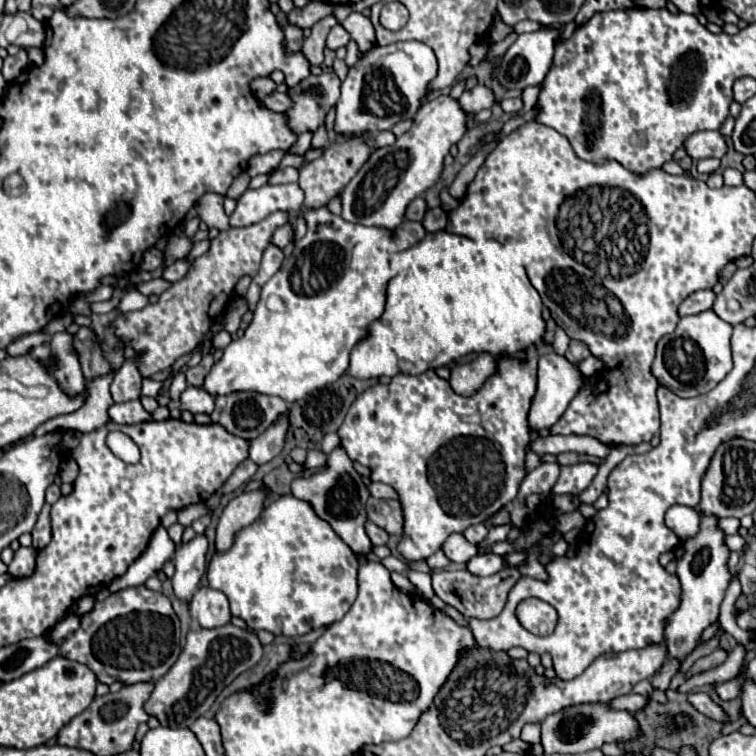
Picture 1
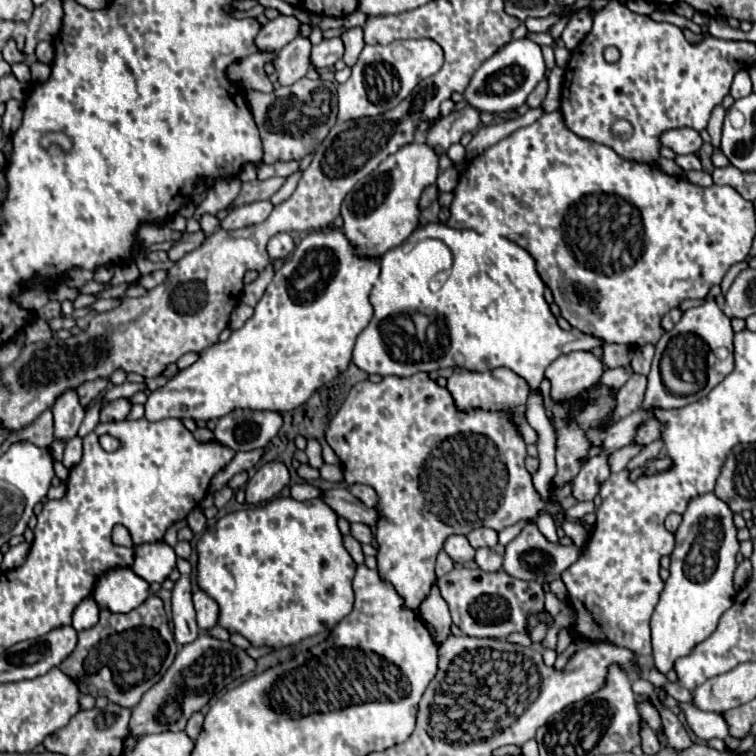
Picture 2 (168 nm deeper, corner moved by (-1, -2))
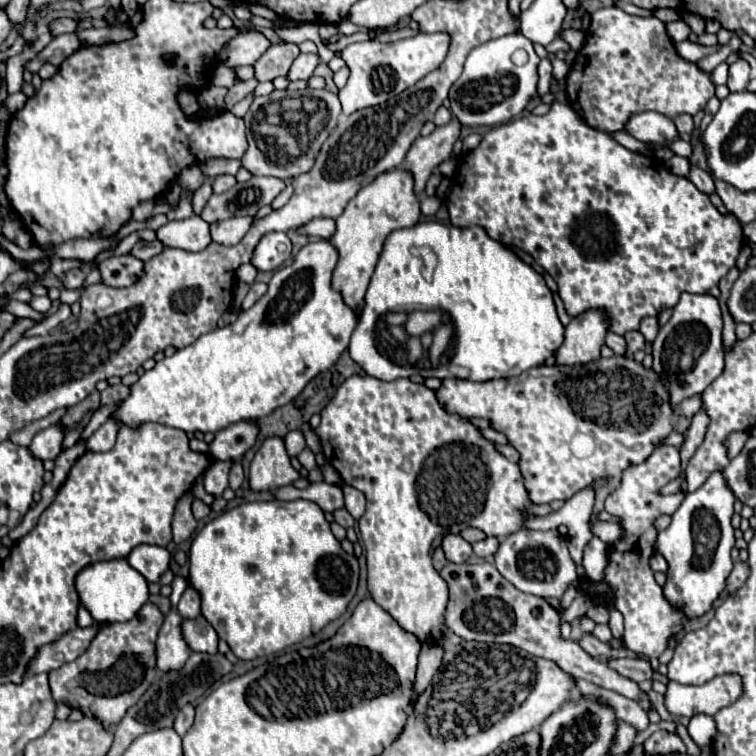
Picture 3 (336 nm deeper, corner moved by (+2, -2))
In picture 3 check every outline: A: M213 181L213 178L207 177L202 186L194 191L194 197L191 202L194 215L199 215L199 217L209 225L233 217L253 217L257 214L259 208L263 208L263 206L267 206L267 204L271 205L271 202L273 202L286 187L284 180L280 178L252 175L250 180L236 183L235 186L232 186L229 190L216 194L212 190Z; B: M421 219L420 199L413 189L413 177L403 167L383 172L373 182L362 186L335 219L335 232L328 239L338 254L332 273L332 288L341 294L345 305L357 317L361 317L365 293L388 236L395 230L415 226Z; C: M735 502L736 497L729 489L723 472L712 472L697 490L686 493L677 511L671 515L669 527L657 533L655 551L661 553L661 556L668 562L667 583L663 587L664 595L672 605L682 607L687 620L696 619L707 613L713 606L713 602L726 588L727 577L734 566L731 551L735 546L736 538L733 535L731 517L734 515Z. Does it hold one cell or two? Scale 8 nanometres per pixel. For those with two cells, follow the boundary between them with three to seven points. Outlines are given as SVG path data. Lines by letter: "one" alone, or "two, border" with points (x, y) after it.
A: two, border (213, 192), (200, 210), (200, 214)
B: one
C: one

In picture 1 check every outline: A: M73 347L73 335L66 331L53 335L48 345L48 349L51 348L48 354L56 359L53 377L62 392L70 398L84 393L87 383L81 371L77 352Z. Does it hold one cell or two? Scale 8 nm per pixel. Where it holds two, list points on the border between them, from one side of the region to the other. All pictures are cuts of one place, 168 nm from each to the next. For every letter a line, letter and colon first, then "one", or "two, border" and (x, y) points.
A: one

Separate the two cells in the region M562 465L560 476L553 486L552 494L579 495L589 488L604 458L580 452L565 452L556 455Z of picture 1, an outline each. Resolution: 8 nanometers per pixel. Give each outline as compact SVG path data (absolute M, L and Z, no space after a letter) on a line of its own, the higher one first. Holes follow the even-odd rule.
M565 452L556 456L556 462L559 462L559 464L562 466L575 465L582 462L590 462L590 464L595 464L595 466L599 467L604 461L604 458L599 458L597 456L580 452Z
M590 462L562 466L560 476L553 486L552 494L579 495L589 488L597 474L598 467Z

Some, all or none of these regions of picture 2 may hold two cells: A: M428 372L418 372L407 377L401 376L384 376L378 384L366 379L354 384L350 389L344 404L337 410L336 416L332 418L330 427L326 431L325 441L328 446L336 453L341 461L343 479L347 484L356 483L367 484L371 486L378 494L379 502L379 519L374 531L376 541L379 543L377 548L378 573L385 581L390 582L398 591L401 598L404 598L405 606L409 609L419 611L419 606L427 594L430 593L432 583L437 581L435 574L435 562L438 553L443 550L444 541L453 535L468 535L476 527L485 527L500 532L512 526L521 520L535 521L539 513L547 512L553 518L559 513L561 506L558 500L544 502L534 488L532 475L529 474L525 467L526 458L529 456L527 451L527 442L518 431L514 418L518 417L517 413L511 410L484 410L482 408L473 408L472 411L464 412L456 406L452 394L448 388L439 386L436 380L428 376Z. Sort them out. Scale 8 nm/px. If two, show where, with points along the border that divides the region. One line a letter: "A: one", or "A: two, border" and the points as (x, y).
A: one

